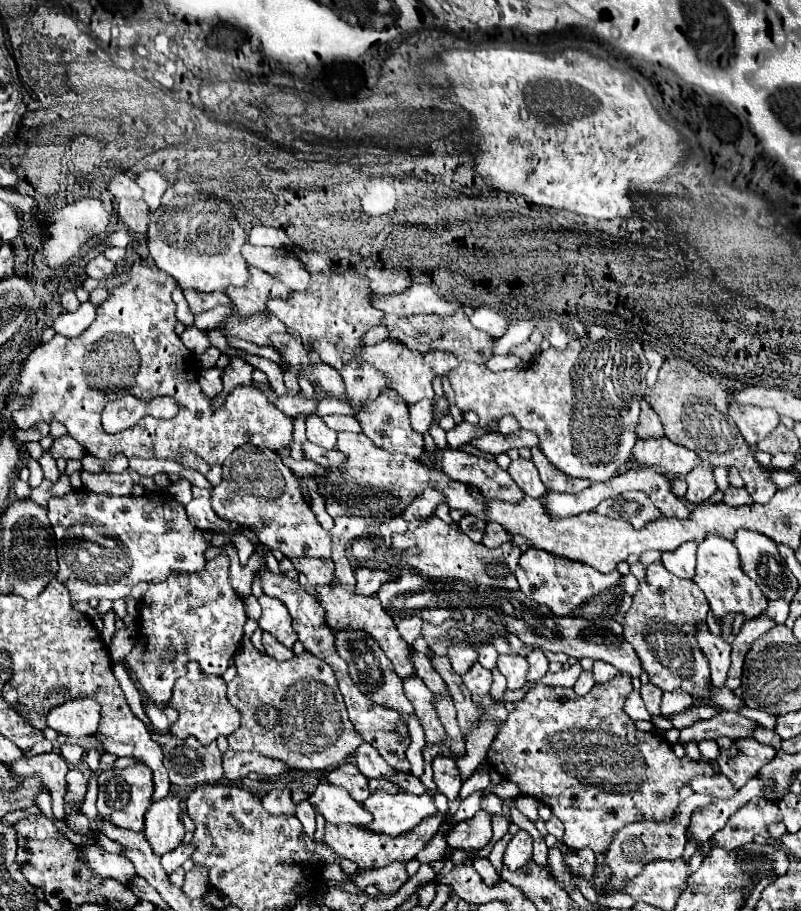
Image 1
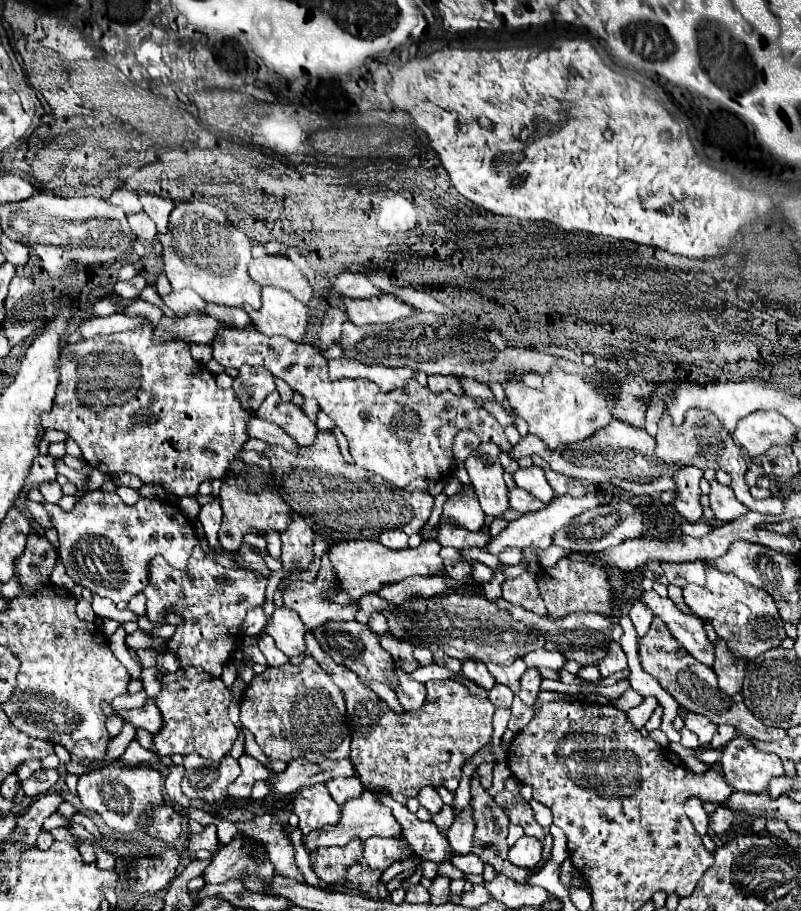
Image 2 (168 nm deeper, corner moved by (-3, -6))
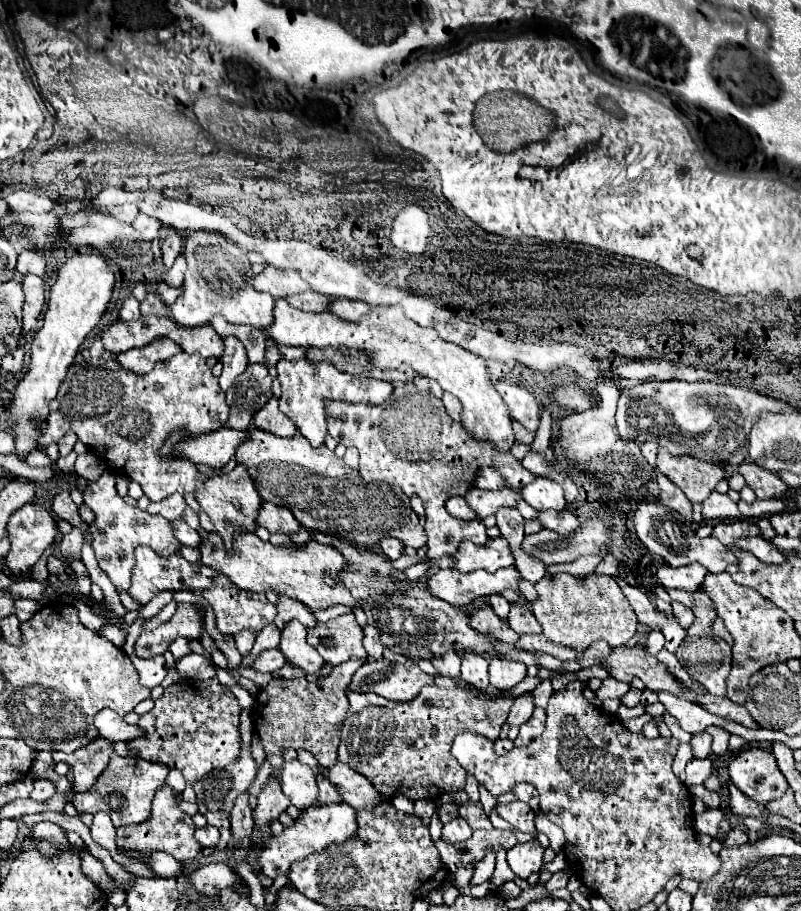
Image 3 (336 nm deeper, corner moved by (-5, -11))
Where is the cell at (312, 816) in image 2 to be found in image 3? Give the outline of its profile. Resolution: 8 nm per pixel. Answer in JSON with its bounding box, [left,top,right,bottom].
[274,760,318,810]

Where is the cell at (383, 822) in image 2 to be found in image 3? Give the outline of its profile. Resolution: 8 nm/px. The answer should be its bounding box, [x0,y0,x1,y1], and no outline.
[258,804,356,878]

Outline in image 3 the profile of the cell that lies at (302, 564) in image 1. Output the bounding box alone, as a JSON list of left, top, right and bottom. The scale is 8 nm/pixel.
[256,500,300,532]

